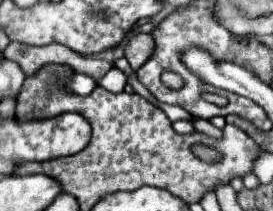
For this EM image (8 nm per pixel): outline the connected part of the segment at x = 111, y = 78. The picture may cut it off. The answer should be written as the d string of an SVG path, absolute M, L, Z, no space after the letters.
M112 68L112 70L108 70L108 74L98 84L110 92L122 92L126 86L126 76L118 68Z

